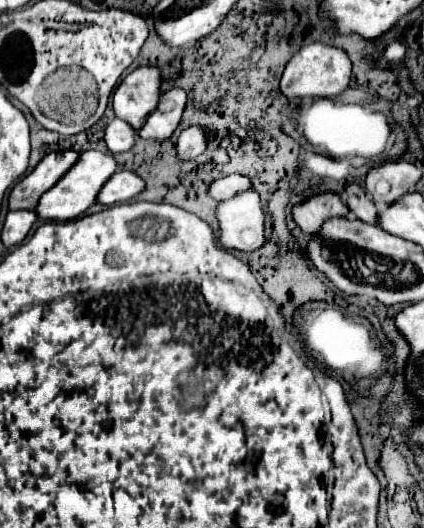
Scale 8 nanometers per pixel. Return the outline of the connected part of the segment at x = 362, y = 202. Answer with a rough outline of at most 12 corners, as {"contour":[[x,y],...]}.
{"contour":[[356,183],[346,185],[352,215],[374,223],[378,209]]}

